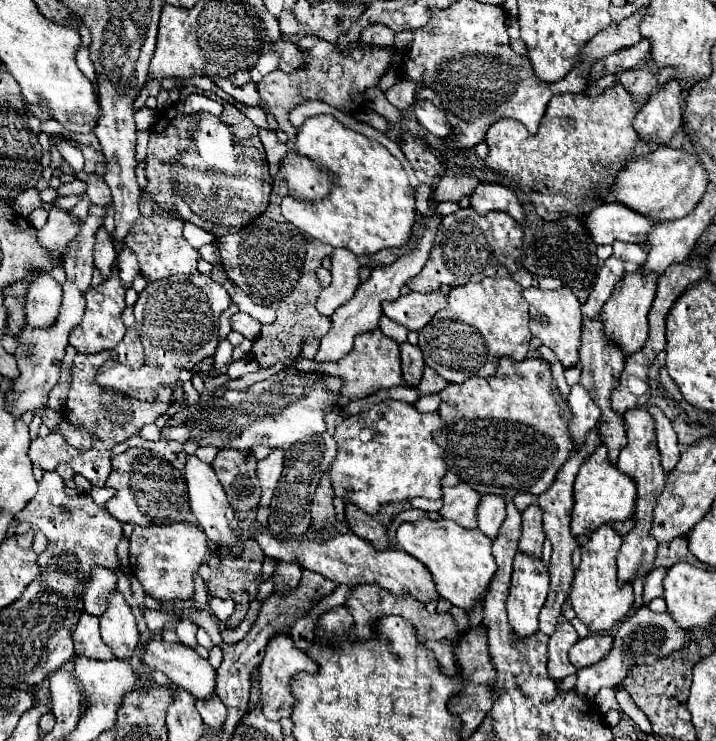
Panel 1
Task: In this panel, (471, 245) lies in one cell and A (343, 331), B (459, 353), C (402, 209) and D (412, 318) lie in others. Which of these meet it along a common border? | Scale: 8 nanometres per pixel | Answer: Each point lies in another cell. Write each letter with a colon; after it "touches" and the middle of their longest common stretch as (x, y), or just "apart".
A: touches (429, 252)
B: touches (485, 277)
C: apart
D: touches (425, 292)

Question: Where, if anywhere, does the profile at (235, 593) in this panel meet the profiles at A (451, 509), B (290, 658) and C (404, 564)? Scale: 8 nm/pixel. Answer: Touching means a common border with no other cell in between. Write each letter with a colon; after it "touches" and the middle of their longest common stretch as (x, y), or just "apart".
A: apart
B: apart
C: touches (258, 544)

